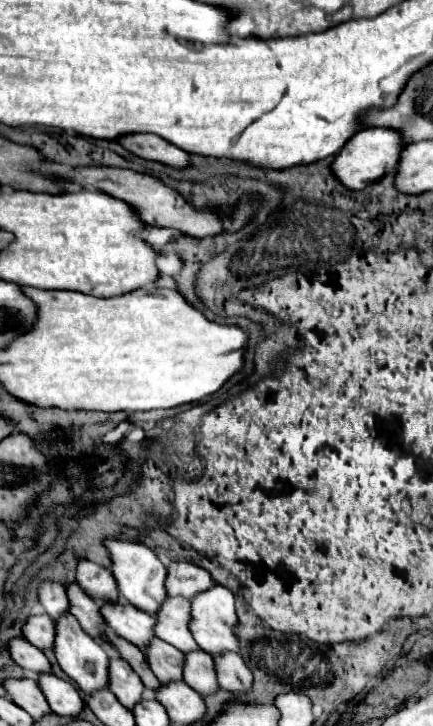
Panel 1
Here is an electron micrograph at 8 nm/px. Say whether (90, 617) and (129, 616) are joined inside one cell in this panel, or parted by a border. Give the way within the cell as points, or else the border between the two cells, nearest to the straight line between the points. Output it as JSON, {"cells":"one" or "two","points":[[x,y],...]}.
{"cells":"two","points":[[100,602],[100,612],[102,612],[103,619],[106,621],[107,627]]}

